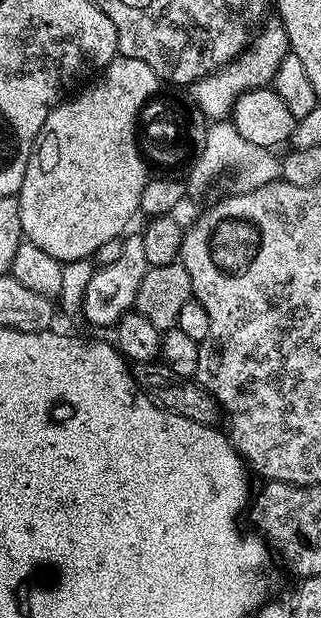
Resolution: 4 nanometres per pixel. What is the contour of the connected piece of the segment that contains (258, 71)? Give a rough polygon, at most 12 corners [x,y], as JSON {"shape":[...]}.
{"shape":[[270,18],[249,49],[199,80],[192,99],[218,122],[238,96],[273,81],[290,47]]}

